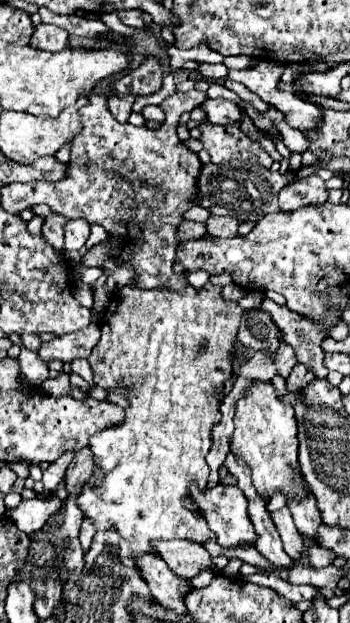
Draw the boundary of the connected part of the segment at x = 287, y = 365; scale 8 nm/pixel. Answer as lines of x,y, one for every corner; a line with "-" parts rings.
280,337
280,345
278,345
278,351
276,351
274,359
271,359
267,350
262,349
260,351
264,351
264,355
272,361
272,365
274,365
274,369
276,369
276,374
280,375
280,377
288,377
288,373
290,373
292,367
296,365
294,349
292,349
288,343
284,343
282,337

